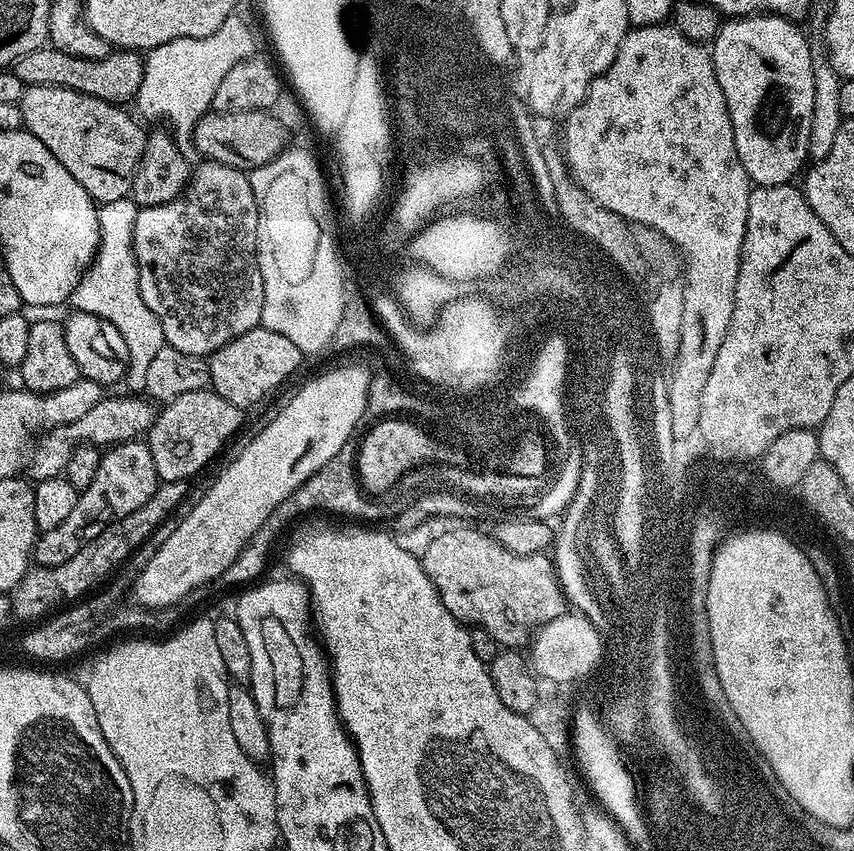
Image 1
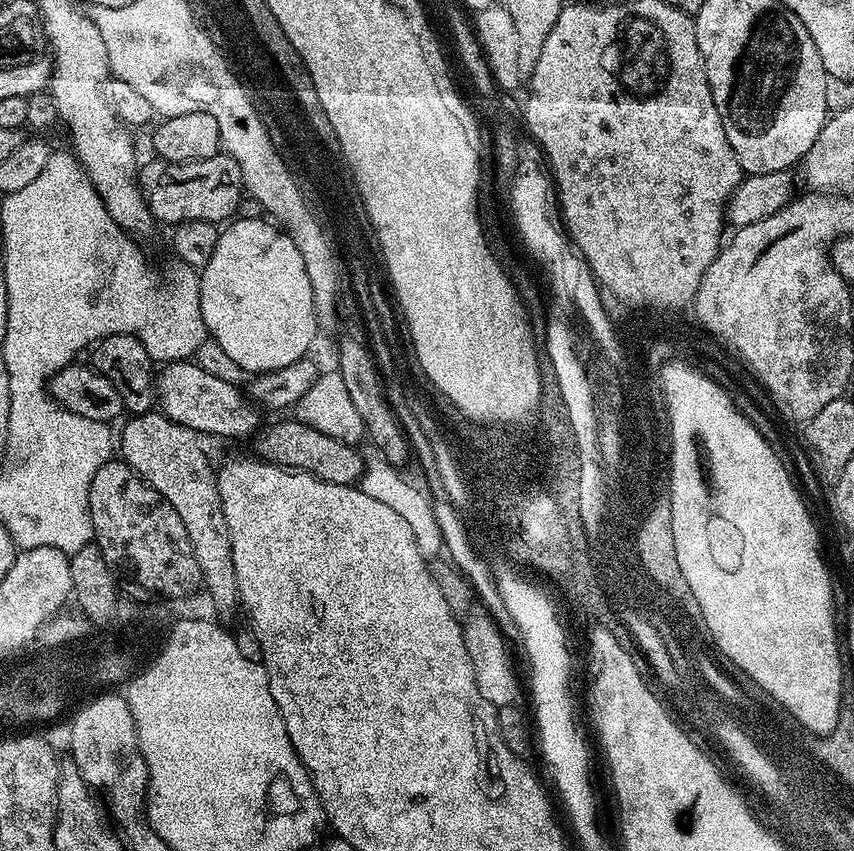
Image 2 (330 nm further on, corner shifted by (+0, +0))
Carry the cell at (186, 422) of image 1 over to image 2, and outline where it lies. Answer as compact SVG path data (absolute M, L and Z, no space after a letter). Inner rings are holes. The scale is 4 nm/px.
M280 420L266 428L255 440L257 439L256 448L260 451L257 452L259 459L269 464L278 464L281 468L291 468L297 472L307 472L308 475L331 484L355 485L364 473L364 457L359 447L343 444L338 438L330 438L330 434L322 434L322 430L314 430L314 426L306 426L301 420Z

